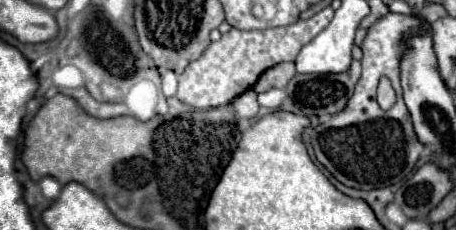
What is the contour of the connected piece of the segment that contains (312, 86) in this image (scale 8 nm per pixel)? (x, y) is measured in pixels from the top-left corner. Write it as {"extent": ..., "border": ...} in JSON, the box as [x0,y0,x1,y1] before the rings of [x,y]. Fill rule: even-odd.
{"extent":[285,60,361,116],"border":[[[353,60],[349,72],[343,74],[297,74],[285,88],[289,98],[307,116],[333,116],[339,114],[361,76],[361,62]]]}

